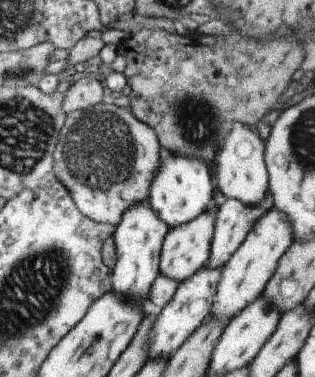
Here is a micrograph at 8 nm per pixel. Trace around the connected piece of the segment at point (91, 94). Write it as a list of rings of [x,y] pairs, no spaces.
[[[83,76],[69,85],[63,93],[61,108],[65,115],[76,110],[85,110],[94,104],[101,103],[103,98],[102,83]]]

